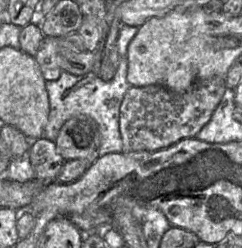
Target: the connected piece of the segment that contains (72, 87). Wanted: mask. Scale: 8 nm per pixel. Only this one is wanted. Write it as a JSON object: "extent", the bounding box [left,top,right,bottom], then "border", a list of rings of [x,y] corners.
{"extent":[44,25,139,156],"border":[[[121,25],[117,39],[117,49],[120,60],[116,73],[110,81],[102,80],[99,75],[93,71],[83,76],[76,76],[67,71],[62,71],[57,80],[45,82],[50,110],[44,138],[55,142],[61,127],[67,120],[79,114],[86,114],[94,118],[99,125],[101,136],[99,156],[113,152],[122,152],[123,146],[119,124],[120,106],[125,93],[130,88],[127,81],[127,51],[138,29],[139,27],[136,26]]]}

